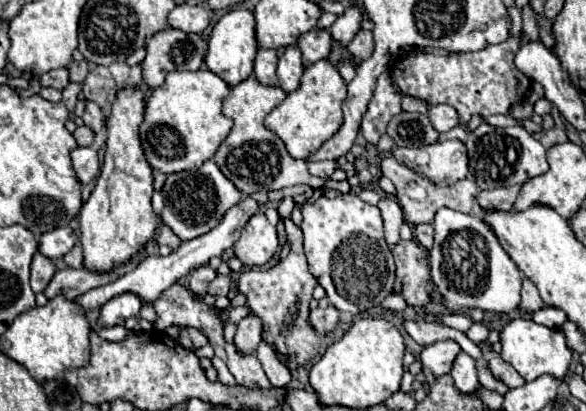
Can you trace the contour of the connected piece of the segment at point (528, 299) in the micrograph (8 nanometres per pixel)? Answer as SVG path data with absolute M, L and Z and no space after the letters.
M523 278L523 290L521 290L521 304L519 310L523 314L531 314L539 308L549 308L547 304L543 304L543 300L539 300L539 290L535 288L535 284L531 284L531 280Z

